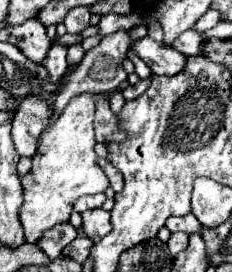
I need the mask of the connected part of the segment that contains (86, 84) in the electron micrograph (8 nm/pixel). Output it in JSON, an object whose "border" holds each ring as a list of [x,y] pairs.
{"border":[[[116,30],[116,32],[108,34],[108,36],[104,36],[98,46],[90,48],[84,54],[82,62],[76,68],[70,70],[70,74],[64,78],[60,90],[56,92],[56,96],[54,96],[54,108],[52,108],[54,114],[50,118],[50,124],[54,124],[58,120],[58,116],[64,112],[66,104],[70,102],[70,98],[78,96],[78,92],[114,92],[114,90],[118,90],[120,82],[126,80],[126,72],[122,68],[122,62],[126,58],[126,52],[128,52],[130,44],[132,44],[130,30]]]}

